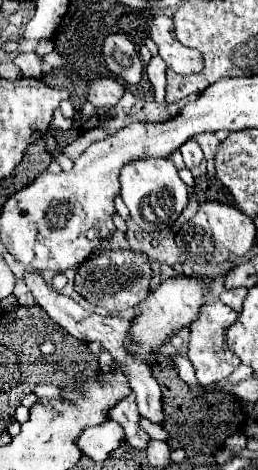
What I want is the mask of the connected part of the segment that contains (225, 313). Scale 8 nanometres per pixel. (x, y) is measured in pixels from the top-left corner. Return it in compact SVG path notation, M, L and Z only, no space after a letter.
M213 301L203 305L199 319L191 325L191 339L189 339L189 361L193 363L197 371L197 379L201 385L213 385L217 381L227 379L237 365L241 363L239 357L227 347L225 343L225 331L237 321L237 311L227 307L221 301Z

